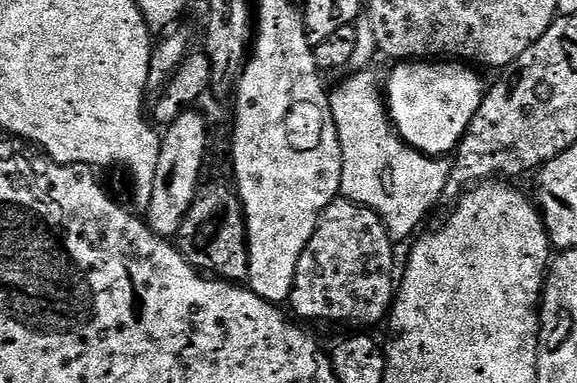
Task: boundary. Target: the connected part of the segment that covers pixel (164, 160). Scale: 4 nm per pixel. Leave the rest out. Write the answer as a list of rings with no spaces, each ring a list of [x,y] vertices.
[[[195,108],[186,109],[174,123],[170,123],[161,136],[161,154],[158,156],[154,193],[151,196],[146,223],[159,237],[175,238],[182,223],[196,202],[196,194],[202,188],[200,172],[208,155],[208,121]]]

